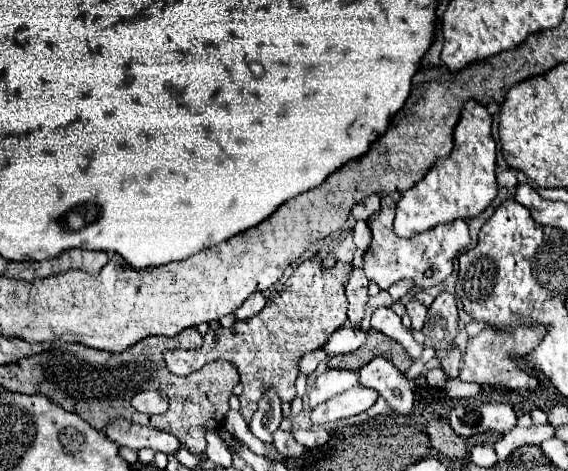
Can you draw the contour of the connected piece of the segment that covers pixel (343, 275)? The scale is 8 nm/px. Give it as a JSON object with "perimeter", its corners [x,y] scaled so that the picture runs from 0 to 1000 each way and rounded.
{"perimeter":[[[544,546],[544,550],[537,550],[523,571],[519,571],[519,580],[498,601],[498,609],[495,609],[495,618],[484,618],[474,635],[470,635],[470,648],[467,648],[467,656],[456,665],[456,669],[449,669],[449,673],[442,673],[442,677],[431,677],[431,682],[414,682],[403,699],[368,699],[364,703],[364,711],[357,715],[361,720],[361,728],[357,728],[357,737],[354,741],[347,741],[347,745],[322,745],[322,741],[305,741],[305,745],[294,745],[290,749],[290,766],[294,766],[294,779],[298,779],[298,788],[301,792],[308,792],[308,796],[336,796],[340,788],[347,788],[347,783],[354,783],[361,771],[368,771],[368,766],[375,766],[375,762],[400,762],[400,766],[407,766],[407,771],[414,771],[414,779],[417,779],[417,788],[421,788],[421,796],[424,796],[424,817],[428,817],[428,834],[424,834],[424,881],[428,881],[428,890],[435,894],[435,902],[438,902],[438,894],[442,894],[442,885],[445,885],[445,877],[452,873],[452,856],[456,856],[456,847],[463,843],[463,830],[467,826],[474,826],[474,822],[481,822],[484,830],[488,830],[488,839],[495,843],[495,851],[498,856],[512,856],[516,847],[519,847],[519,805],[523,805],[523,796],[526,796],[526,762],[537,754],[537,749],[544,749],[544,745],[555,745],[555,741],[562,741],[562,737],[569,737],[572,728],[576,728],[576,720],[583,715],[583,707],[593,699],[593,694],[600,694],[607,682],[611,682],[611,631],[607,631],[607,601],[611,601],[611,592],[614,592],[614,580],[618,580],[618,563],[614,558],[600,558],[600,554],[593,554],[593,563],[586,567],[586,571],[569,571],[569,563],[565,563],[565,550],[562,546]]]}

